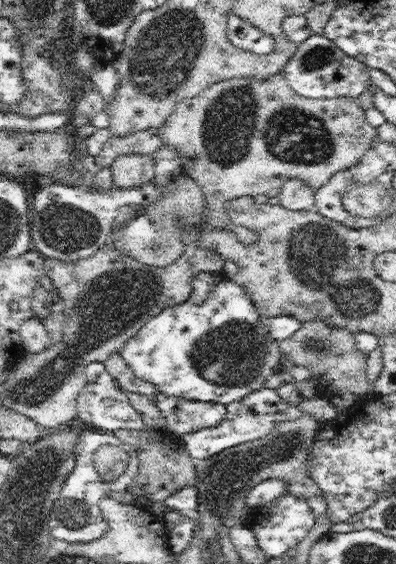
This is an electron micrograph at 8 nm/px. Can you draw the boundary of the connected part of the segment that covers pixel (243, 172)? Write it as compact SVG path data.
M283 72L266 78L237 76L215 82L199 95L177 102L173 114L157 128L157 135L163 144L174 146L178 151L181 172L196 180L201 187L207 203L207 223L219 231L232 226L227 210L229 202L245 195L278 196L283 185L293 178L302 180L317 191L336 172L355 166L373 148L376 134L376 128L367 123L365 109L359 106L356 99L301 96L289 87Z

